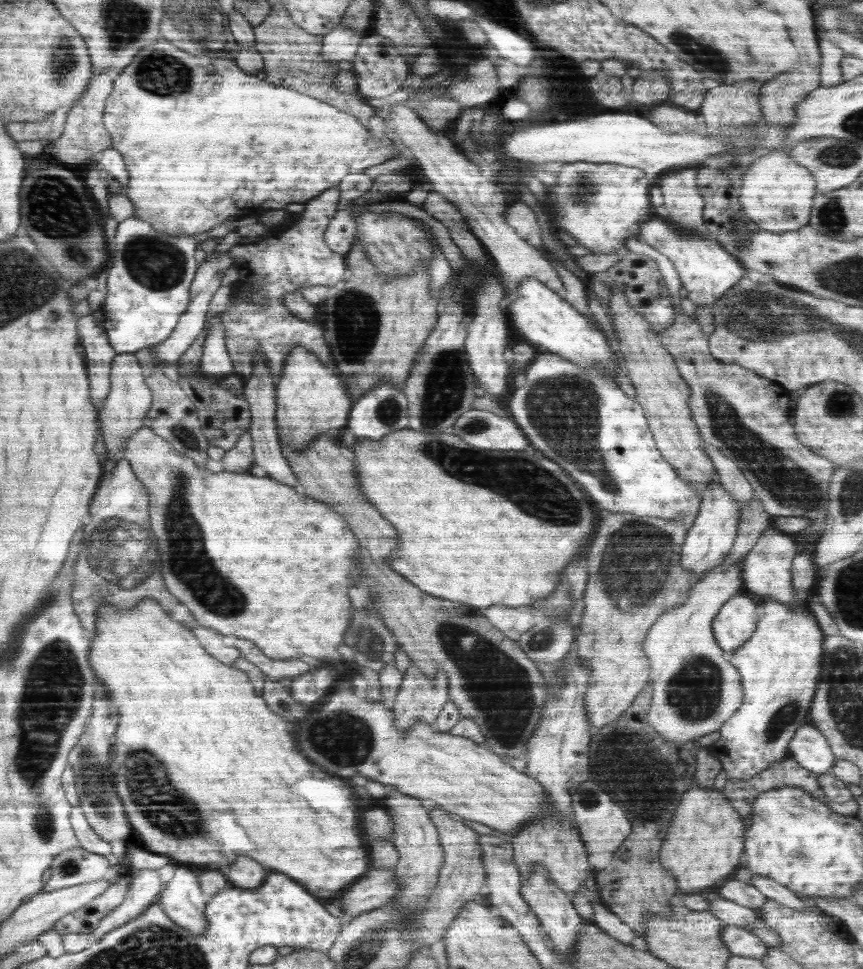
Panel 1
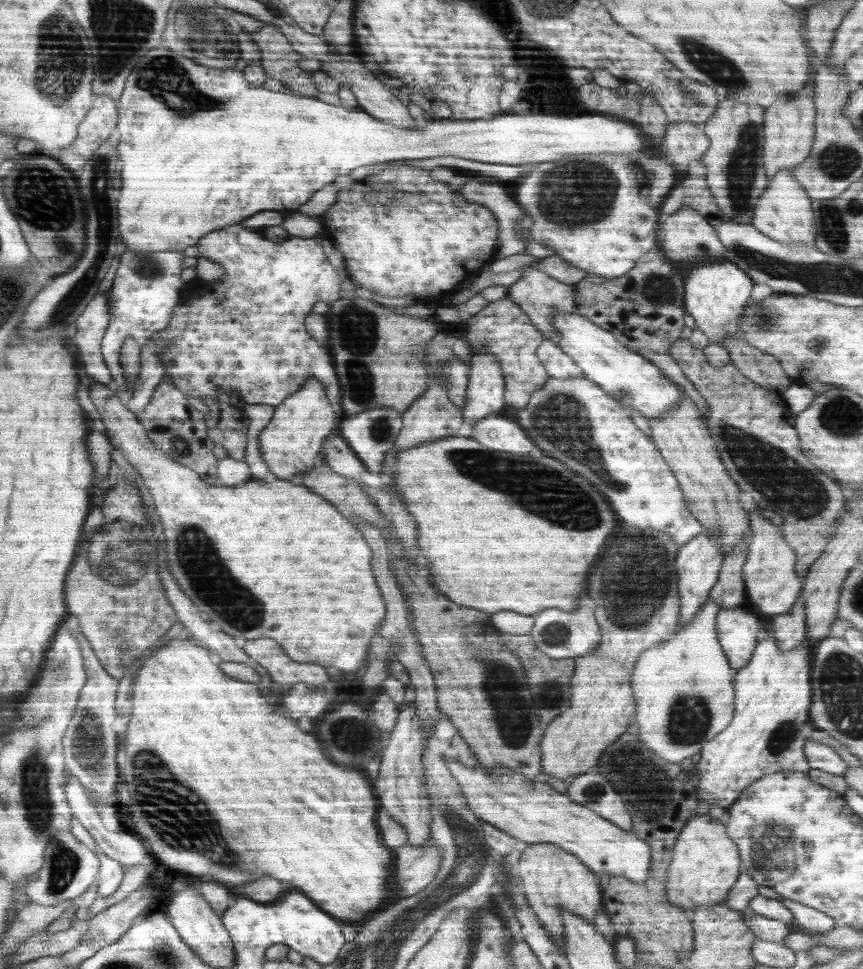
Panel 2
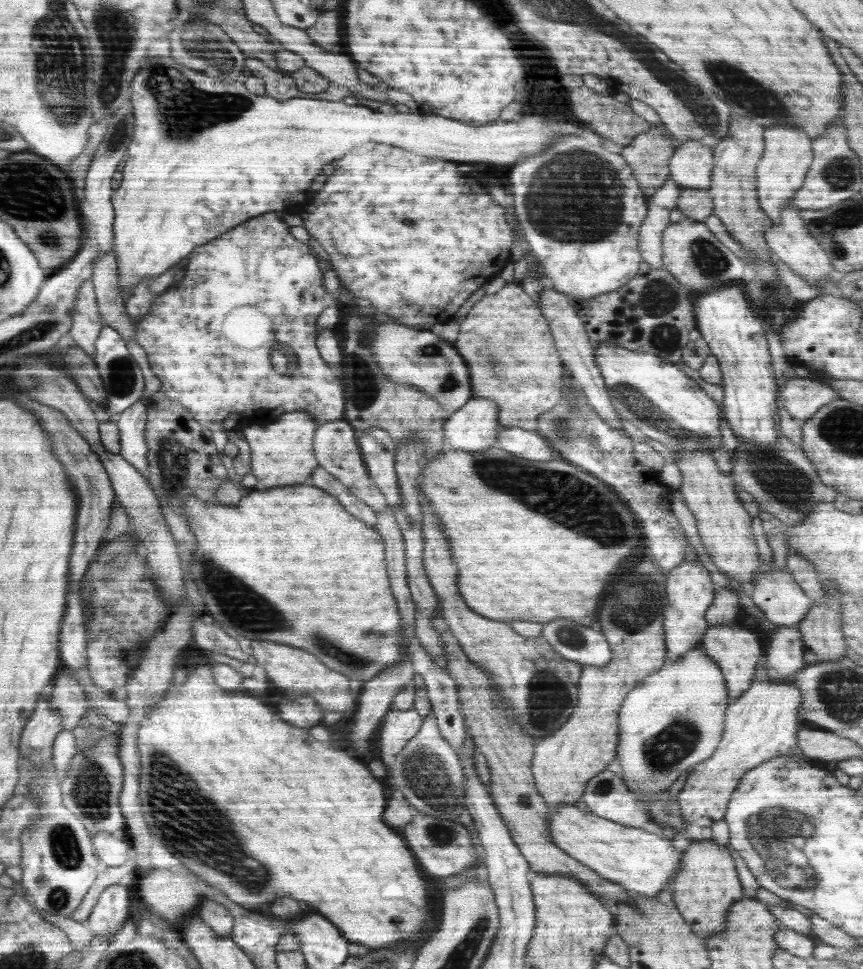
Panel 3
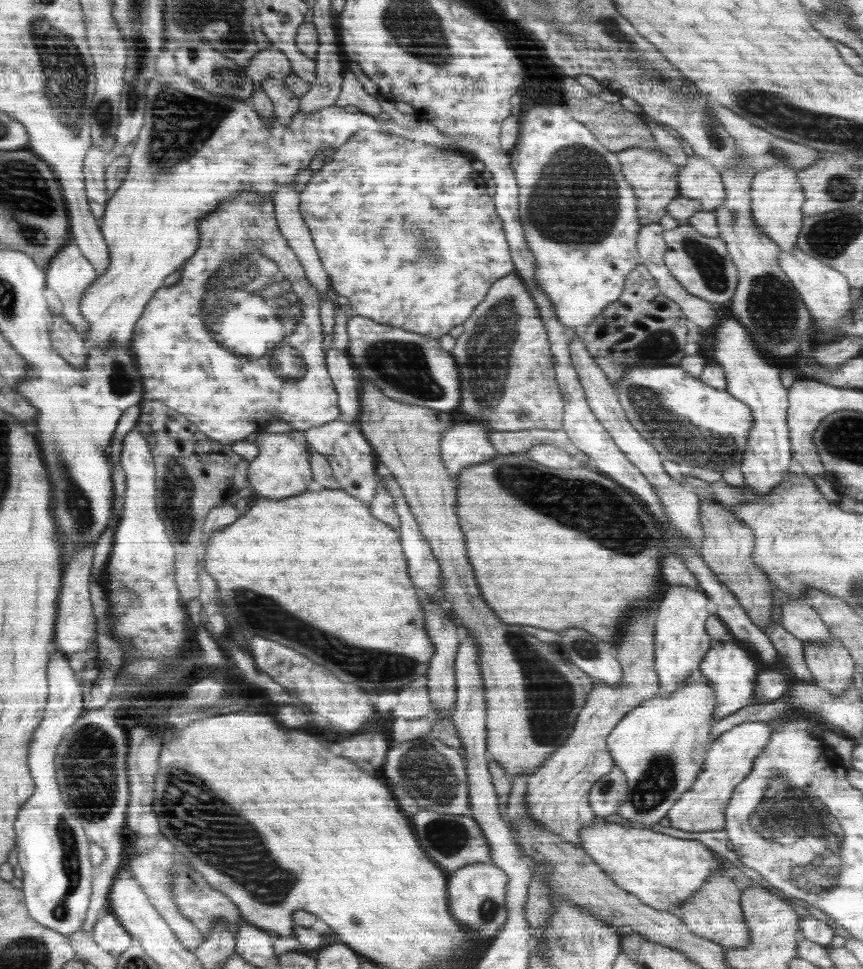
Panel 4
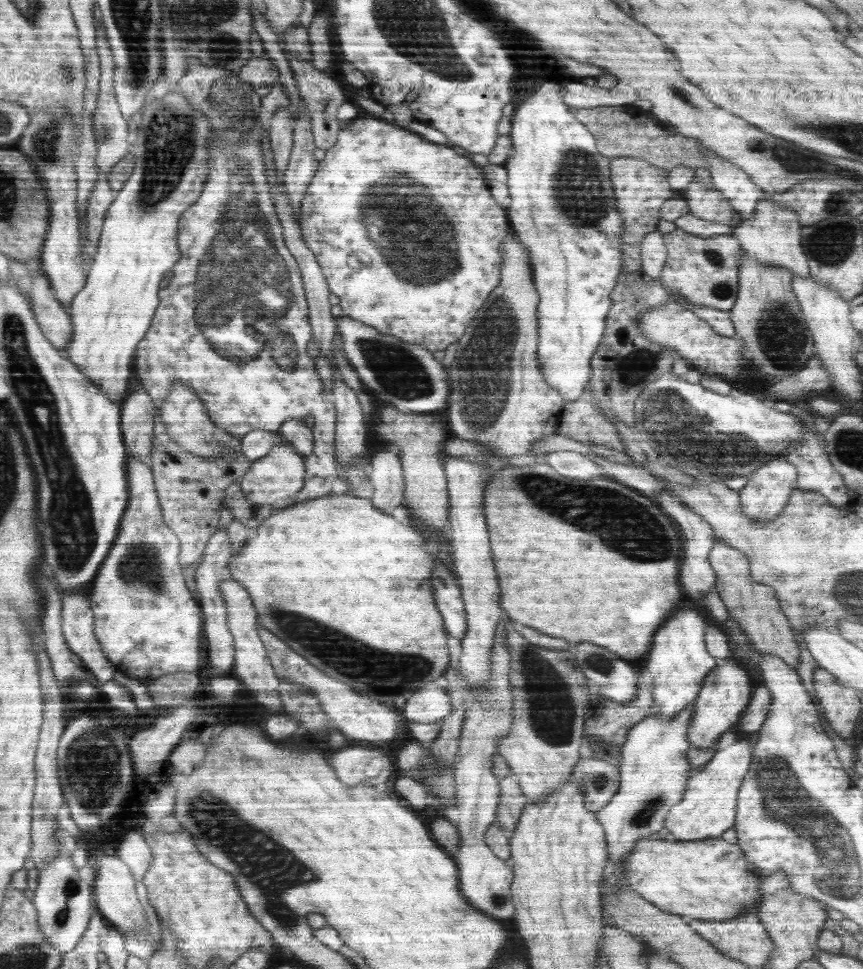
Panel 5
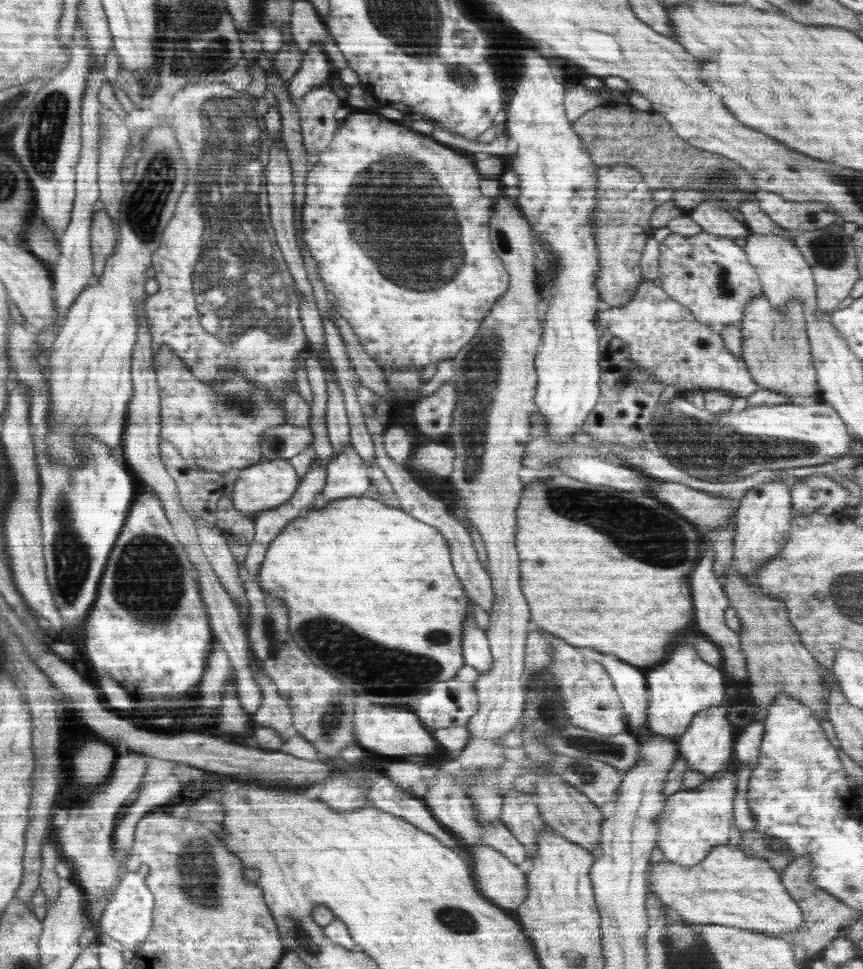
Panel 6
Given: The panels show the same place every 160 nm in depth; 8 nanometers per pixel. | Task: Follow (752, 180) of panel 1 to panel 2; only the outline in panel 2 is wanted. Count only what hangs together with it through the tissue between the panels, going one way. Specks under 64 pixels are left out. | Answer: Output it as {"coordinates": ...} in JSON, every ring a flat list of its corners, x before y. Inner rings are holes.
{"coordinates":[[779,170,775,175,770,182,767,182,760,200,754,207,751,225,776,242,814,245,816,240,815,218,811,200,806,196,806,190,794,180,790,171]]}

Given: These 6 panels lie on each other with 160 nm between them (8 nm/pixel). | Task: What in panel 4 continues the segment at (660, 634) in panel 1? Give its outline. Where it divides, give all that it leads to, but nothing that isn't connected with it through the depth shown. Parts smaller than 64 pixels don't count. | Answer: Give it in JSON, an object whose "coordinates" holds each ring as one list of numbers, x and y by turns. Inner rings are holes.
{"coordinates":[[697,672,670,694,658,692,648,702,618,722,618,730,610,734,610,754,627,778,625,802,615,812,630,820,632,827,648,828,680,800,696,782,704,768,716,699,708,680]]}

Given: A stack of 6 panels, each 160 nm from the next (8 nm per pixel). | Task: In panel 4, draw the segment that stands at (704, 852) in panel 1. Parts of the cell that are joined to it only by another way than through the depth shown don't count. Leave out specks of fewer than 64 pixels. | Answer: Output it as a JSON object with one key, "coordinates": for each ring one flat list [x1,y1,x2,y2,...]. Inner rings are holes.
{"coordinates":[[715,871,693,897,679,906,680,919,694,934,716,944,726,948,745,947,750,944,750,937,741,907,741,891,742,887,733,878]]}

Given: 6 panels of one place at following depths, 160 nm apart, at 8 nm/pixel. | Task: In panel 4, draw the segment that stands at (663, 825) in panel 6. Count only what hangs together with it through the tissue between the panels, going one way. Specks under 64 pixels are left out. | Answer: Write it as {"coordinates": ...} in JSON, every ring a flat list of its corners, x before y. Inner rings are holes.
{"coordinates":[[748,721,726,730,710,746,704,768,698,773,696,782,684,793,669,812,671,826,688,832,706,832,725,828,725,810,733,790,752,770,754,759,770,743,770,733,774,730,765,722]]}

